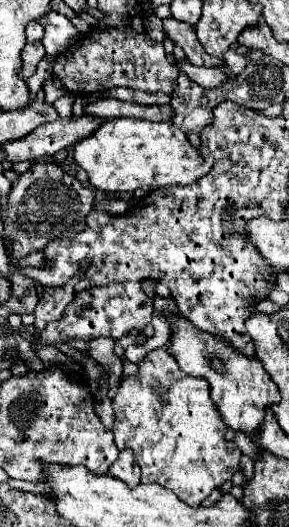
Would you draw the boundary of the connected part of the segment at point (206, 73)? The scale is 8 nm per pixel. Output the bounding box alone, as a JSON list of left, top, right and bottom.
[175,59,225,89]

